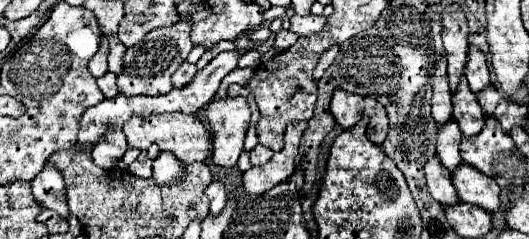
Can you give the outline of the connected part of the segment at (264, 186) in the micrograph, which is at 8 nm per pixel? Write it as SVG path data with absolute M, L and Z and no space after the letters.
M307 121L301 123L289 123L287 131L285 131L285 147L283 151L275 153L265 167L251 167L247 171L247 181L245 181L245 191L247 193L265 193L271 187L275 187L277 183L283 183L285 179L289 179L295 171L295 157L297 157L297 149L299 149L299 141L303 131L307 129Z

